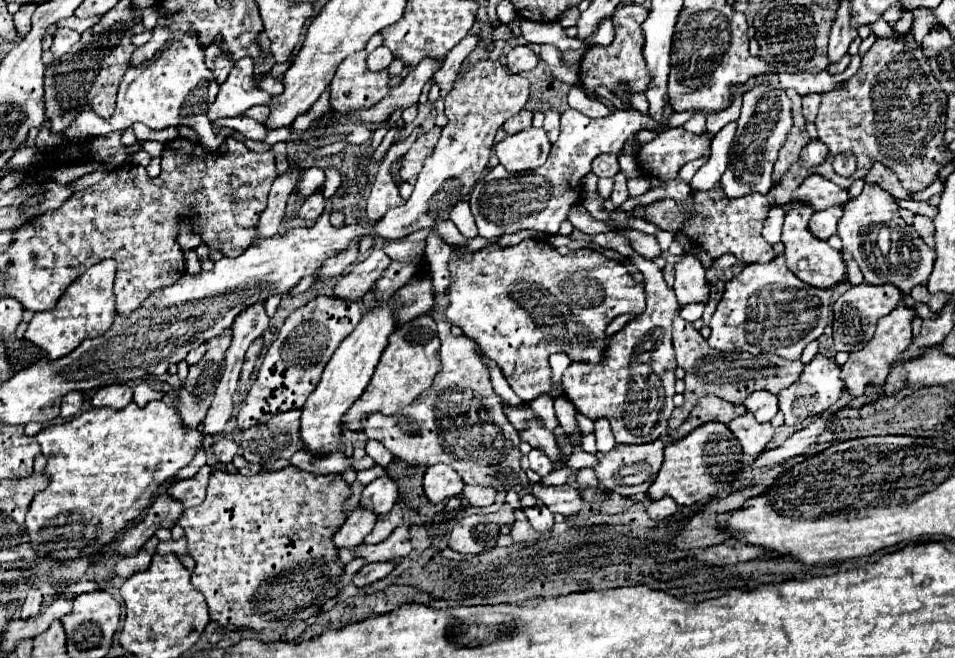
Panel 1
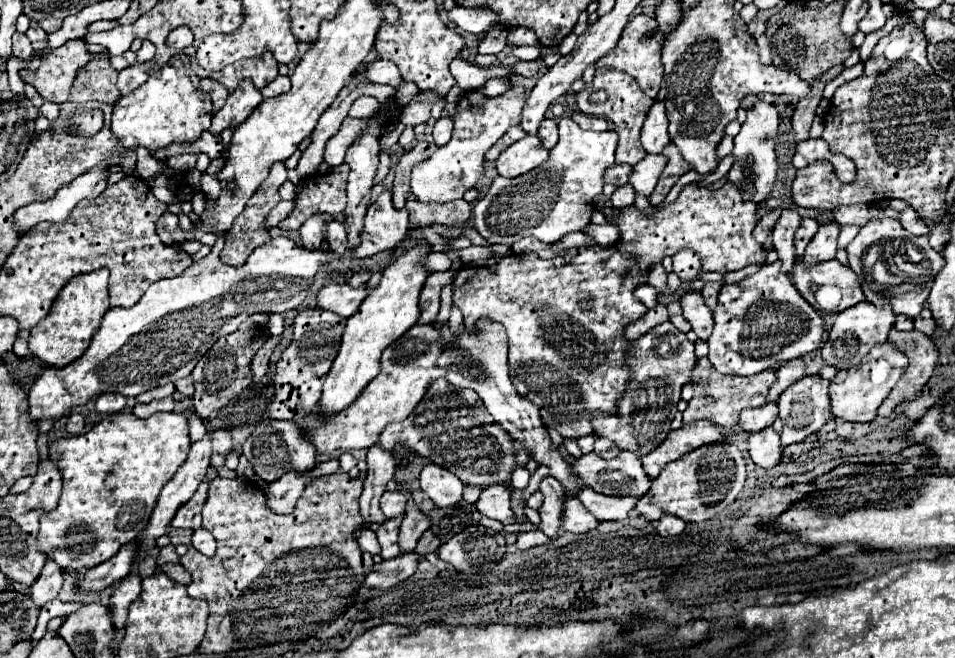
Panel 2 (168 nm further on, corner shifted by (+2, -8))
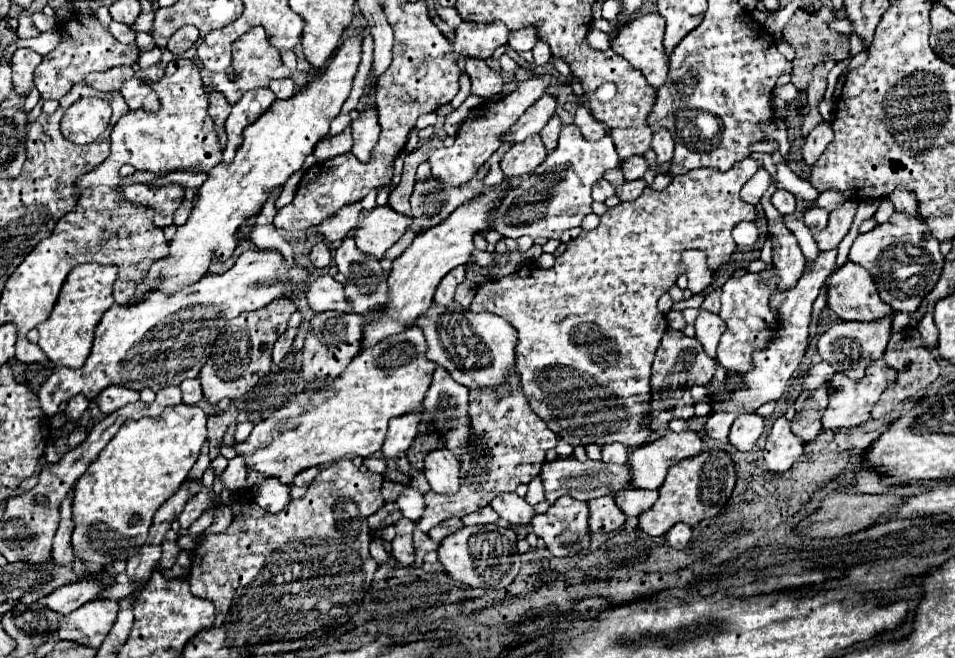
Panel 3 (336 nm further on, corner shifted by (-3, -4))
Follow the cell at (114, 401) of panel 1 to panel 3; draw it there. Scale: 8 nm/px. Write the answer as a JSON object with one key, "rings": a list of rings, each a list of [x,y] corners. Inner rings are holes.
{"rings":[[[110,386],[102,394],[98,394],[96,404],[102,414],[112,414],[118,408],[122,408],[130,402],[136,402],[136,400],[140,400],[140,394],[136,390],[130,390],[124,386]]]}

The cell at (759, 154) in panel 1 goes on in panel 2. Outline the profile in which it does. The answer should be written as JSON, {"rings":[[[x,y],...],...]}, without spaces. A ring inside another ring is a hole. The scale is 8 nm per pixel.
{"rings":[[[757,100],[753,108],[747,110],[747,120],[741,126],[741,132],[735,136],[733,146],[733,166],[727,174],[727,182],[735,184],[741,190],[741,198],[751,202],[763,202],[775,182],[777,176],[777,160],[775,160],[775,142],[779,134],[779,112],[775,104]]]}

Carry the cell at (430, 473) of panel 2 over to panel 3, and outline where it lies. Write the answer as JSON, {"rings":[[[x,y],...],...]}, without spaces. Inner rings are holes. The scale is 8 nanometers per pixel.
{"rings":[[[448,448],[432,450],[424,460],[424,476],[438,494],[458,492],[458,472],[460,462]]]}

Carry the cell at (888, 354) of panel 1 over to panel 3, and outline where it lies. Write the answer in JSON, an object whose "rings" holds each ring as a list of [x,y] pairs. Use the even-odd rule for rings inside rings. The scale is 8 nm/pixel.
{"rings":[[[878,360],[878,362],[872,362],[870,370],[866,370],[866,376],[860,380],[860,382],[852,382],[848,380],[848,376],[844,374],[834,374],[832,382],[830,382],[830,404],[828,408],[824,410],[824,416],[822,416],[822,428],[824,430],[838,430],[838,428],[854,428],[854,426],[860,426],[864,422],[870,420],[870,410],[872,406],[878,402],[880,394],[894,382],[896,374],[894,370],[890,370],[886,366],[886,362]]]}

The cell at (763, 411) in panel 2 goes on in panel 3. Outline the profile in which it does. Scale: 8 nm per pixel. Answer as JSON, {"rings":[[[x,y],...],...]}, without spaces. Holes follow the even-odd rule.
{"rings":[[[742,414],[734,420],[728,442],[740,452],[748,452],[754,448],[762,430],[764,430],[764,418],[760,418],[758,414]]]}

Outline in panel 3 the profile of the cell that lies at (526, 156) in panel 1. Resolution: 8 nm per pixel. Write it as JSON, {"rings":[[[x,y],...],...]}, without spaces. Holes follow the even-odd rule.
{"rings":[[[538,134],[528,136],[524,142],[514,144],[502,158],[500,168],[506,178],[522,176],[532,172],[538,164],[542,164],[546,158],[546,148]]]}

